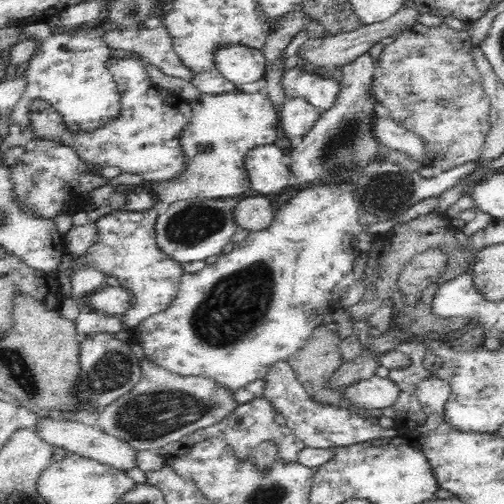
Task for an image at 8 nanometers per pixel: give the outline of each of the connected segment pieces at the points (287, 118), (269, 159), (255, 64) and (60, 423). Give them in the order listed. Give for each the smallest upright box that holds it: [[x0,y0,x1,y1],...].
[[280,97,320,142],[246,144,296,194],[216,44,266,85],[34,418,138,471]]

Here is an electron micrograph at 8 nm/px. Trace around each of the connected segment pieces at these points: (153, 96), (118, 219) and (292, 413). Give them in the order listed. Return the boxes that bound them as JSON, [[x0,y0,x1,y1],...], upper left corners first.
[[27,55,193,182],[58,208,184,329],[263,361,396,448]]

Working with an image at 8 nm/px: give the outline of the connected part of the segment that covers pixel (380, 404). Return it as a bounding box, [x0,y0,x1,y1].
[347,378,401,412]

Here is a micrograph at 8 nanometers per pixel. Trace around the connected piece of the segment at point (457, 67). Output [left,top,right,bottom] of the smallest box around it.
[371,24,491,173]

